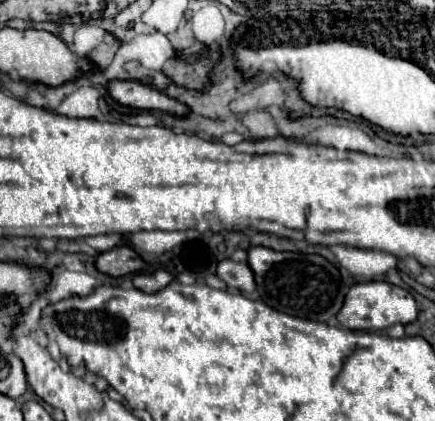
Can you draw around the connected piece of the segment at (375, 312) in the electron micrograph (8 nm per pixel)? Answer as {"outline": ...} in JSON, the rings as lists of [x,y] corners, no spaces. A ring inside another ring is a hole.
{"outline":[[[362,282],[350,288],[336,318],[348,330],[384,330],[394,324],[410,324],[416,320],[416,316],[418,308],[408,290],[388,282]]]}

